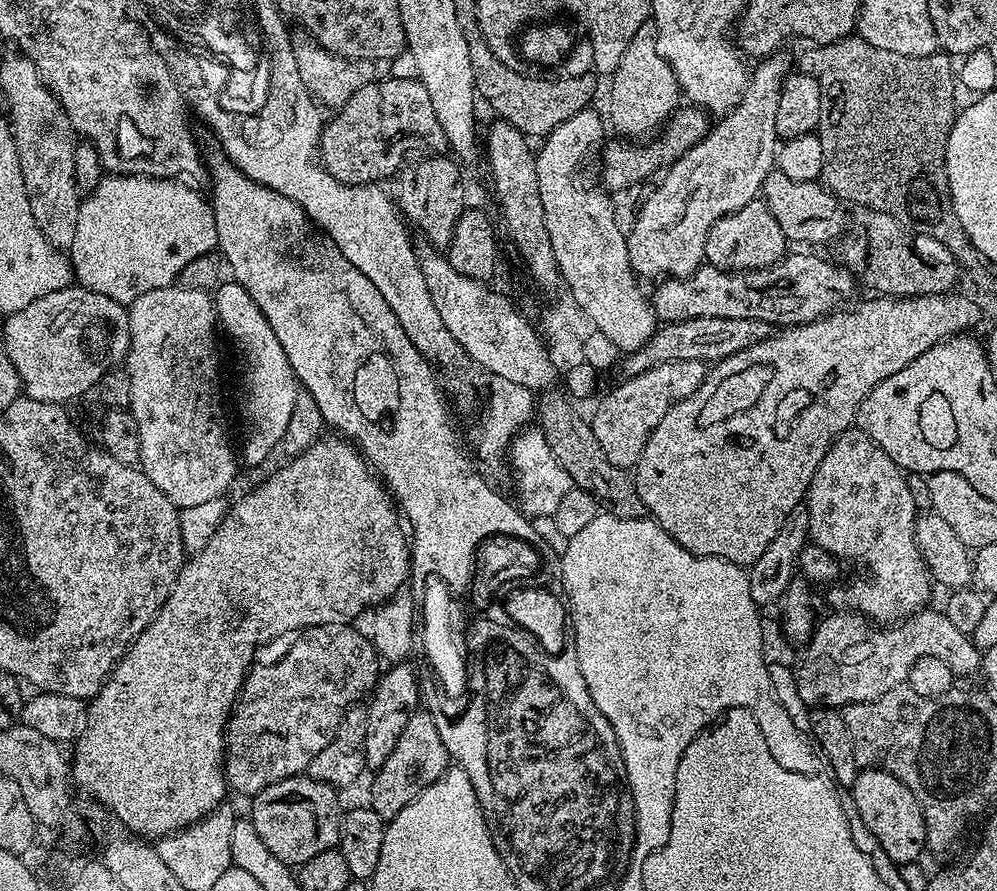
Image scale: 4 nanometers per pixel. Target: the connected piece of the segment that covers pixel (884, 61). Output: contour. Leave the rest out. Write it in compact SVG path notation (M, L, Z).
M858 34L809 49L798 68L820 81L824 99L824 113L820 116L818 129L824 159L820 171L824 187L841 202L849 200L852 204L860 204L856 206L861 209L885 212L913 233L933 236L934 241L953 252L949 252L953 257L961 258L970 252L967 234L962 228L952 228L952 224L948 224L952 195L946 170L946 146L958 115L958 78L954 73L953 57L943 50L922 58L894 54L894 50L870 46L870 42Z

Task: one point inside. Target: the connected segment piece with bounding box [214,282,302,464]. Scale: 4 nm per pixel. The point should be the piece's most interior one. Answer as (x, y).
(270, 388)

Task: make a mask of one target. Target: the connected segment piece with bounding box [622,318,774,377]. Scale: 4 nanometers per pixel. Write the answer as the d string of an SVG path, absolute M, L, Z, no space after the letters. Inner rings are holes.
M690 318L664 322L657 327L655 334L642 347L623 357L623 375L637 376L656 364L671 360L719 362L738 354L738 350L746 350L762 342L767 336L773 335L773 332L773 325L754 318Z

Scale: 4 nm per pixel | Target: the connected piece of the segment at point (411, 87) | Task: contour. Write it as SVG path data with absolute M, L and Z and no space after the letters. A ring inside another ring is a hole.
M418 78L412 80L377 79L371 84L362 86L335 113L332 121L323 125L320 134L320 150L318 160L326 169L327 175L343 184L372 184L384 182L404 164L404 159L419 148L428 148L429 153L436 154L445 147L444 131L438 126L438 114L434 114L434 106L430 103L430 94L426 94L426 86Z

